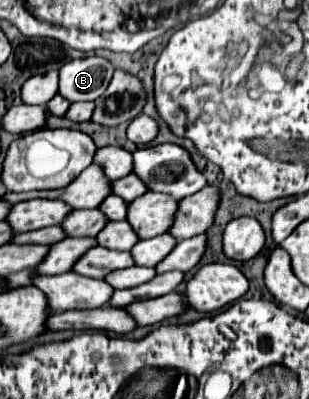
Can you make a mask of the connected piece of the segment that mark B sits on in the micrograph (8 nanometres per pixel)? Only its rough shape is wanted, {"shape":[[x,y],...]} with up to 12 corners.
{"shape":[[103,57],[61,67],[59,95],[95,101],[115,67]]}

